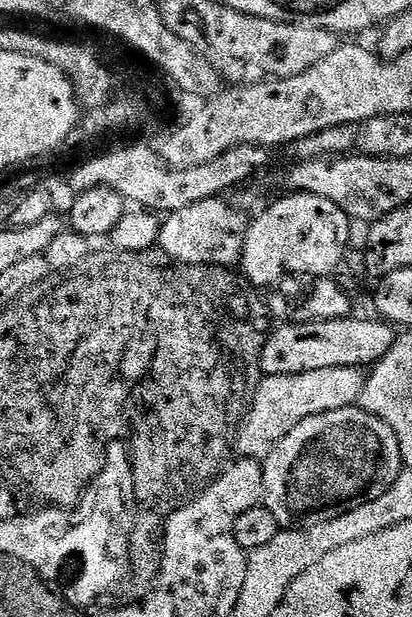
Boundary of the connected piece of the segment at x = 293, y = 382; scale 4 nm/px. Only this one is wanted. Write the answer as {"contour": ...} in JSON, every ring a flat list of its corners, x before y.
{"contour":[[356,366,315,368,315,372,271,374,262,377,237,428,236,453,243,458,264,459,266,454,277,447,278,440,287,436,287,432,291,432,295,424,299,424,299,420,307,420,307,416,319,416,323,412,357,406,366,377,366,371]]}

